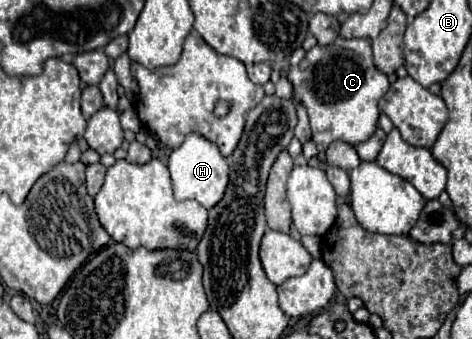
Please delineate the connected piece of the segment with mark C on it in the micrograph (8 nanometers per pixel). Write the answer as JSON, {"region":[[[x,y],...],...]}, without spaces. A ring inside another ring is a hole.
{"region":[[[338,37],[335,43],[330,44],[330,46],[314,46],[310,52],[306,53],[306,58],[304,58],[298,66],[292,66],[292,68],[286,72],[286,78],[290,80],[290,84],[292,84],[292,88],[294,88],[294,102],[296,102],[296,104],[302,104],[302,106],[306,108],[308,116],[310,116],[312,140],[314,140],[314,144],[318,146],[318,150],[326,150],[326,148],[328,148],[328,144],[330,144],[330,142],[334,142],[334,140],[342,140],[342,142],[352,144],[352,146],[356,146],[356,144],[360,144],[360,142],[368,140],[368,138],[372,136],[372,132],[376,130],[376,126],[378,126],[378,114],[380,114],[380,110],[378,110],[378,100],[380,100],[380,98],[388,92],[388,88],[390,88],[386,74],[382,74],[380,70],[376,70],[376,66],[373,64],[371,44],[365,39],[343,39]]]}

